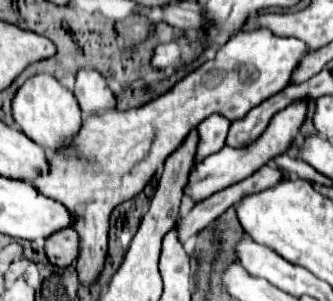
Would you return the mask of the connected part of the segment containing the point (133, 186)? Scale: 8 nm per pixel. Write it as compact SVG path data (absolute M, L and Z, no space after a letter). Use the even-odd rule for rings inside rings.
M270 29L238 31L216 51L214 59L188 73L164 95L138 109L114 109L84 119L84 127L74 143L54 153L50 157L50 171L34 181L40 193L60 201L76 217L74 229L80 235L76 269L82 285L94 285L104 269L112 209L138 195L164 165L166 157L206 117L218 113L230 121L242 119L252 107L282 91L304 51L308 47L300 39L278 37Z

